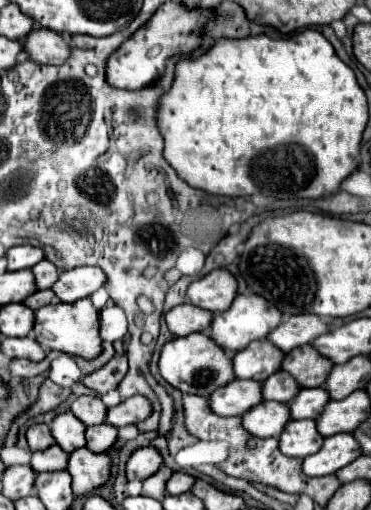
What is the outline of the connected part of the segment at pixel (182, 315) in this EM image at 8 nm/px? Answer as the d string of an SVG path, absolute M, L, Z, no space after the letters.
M181 304L171 308L169 312L165 312L165 322L169 332L179 338L179 336L189 336L193 332L205 332L209 328L211 322L211 312L201 310L201 308L193 308L191 304Z

